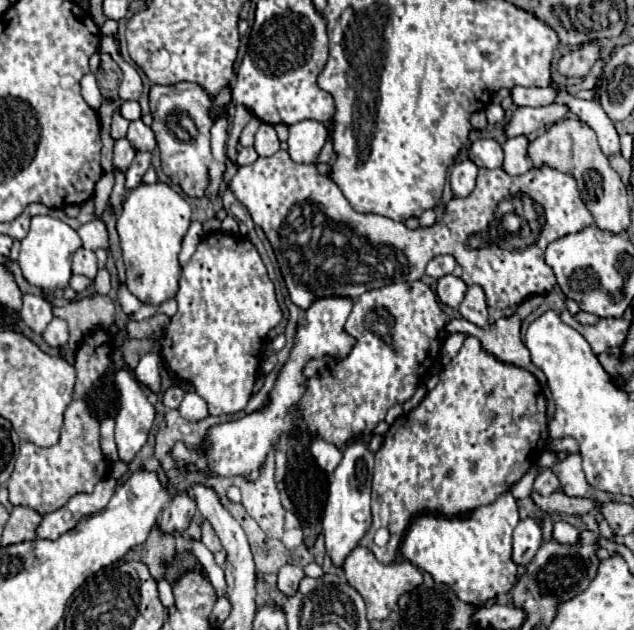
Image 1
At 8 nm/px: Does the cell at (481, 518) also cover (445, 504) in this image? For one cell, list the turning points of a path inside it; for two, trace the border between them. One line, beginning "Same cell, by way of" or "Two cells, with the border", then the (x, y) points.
Two cells, with the border (411, 524), (414, 519), (428, 513), (446, 516), (447, 518), (466, 516), (478, 507), (493, 504), (493, 502), (499, 499), (499, 496), (509, 491)

